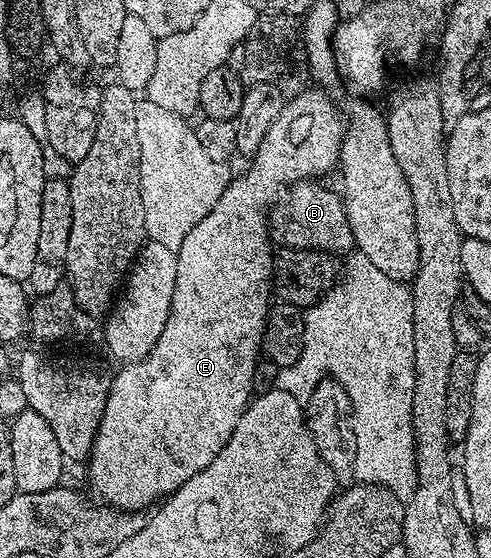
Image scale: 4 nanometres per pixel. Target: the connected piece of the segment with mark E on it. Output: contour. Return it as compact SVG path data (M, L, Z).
M300 92L291 103L289 100L283 106L281 113L276 117L276 121L272 123L272 129L264 137L260 149L249 160L250 168L239 179L237 177L231 178L230 183L220 197L220 201L216 201L216 205L212 205L208 217L197 220L192 233L188 233L188 237L184 237L184 245L180 245L177 249L176 289L172 293L172 309L170 310L168 321L164 325L164 333L160 333L160 339L152 345L152 349L143 359L137 359L135 363L127 363L119 366L117 368L119 370L118 376L113 376L110 379L108 401L104 405L102 420L98 426L98 432L94 438L94 444L90 450L90 458L88 460L88 466L90 466L90 487L99 495L95 496L103 504L117 507L119 511L145 512L145 507L151 506L150 508L153 508L155 504L165 499L167 495L176 493L176 489L180 489L180 485L184 485L184 481L192 481L192 477L196 477L196 473L200 473L200 469L208 469L208 465L212 465L212 461L216 461L216 453L220 453L220 449L224 449L224 445L228 445L228 437L232 437L232 429L236 429L236 421L240 421L244 409L252 398L254 389L252 385L252 373L256 369L260 358L264 325L272 306L275 252L273 250L270 251L272 240L268 226L268 212L274 206L279 196L287 189L293 187L295 183L314 181L319 177L326 177L322 175L328 174L333 167L335 170L339 166L342 154L343 134L343 116L341 114L338 116L338 111L334 108L333 101L326 99L324 92Z

